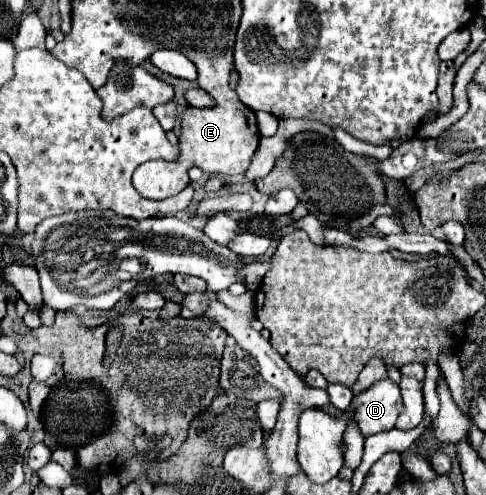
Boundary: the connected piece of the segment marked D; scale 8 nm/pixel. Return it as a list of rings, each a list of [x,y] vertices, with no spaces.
[[[380,380],[354,398],[354,422],[364,436],[392,430],[402,412],[400,388],[390,380]]]

